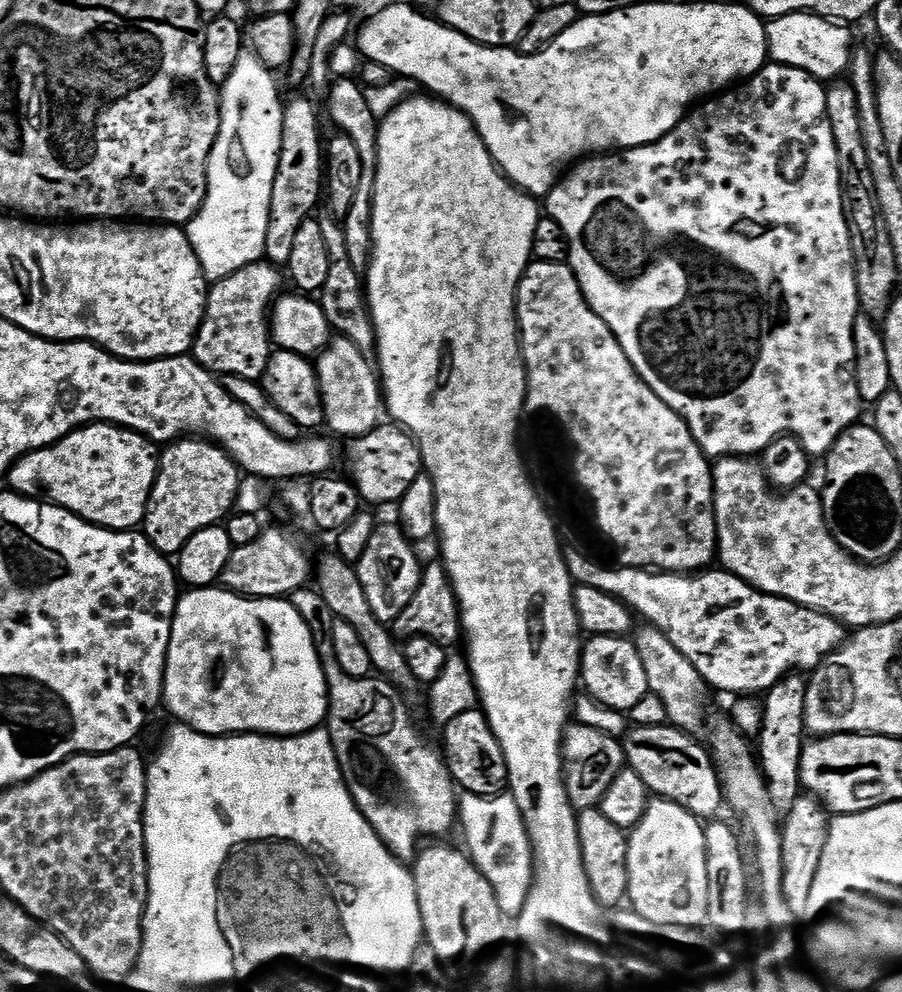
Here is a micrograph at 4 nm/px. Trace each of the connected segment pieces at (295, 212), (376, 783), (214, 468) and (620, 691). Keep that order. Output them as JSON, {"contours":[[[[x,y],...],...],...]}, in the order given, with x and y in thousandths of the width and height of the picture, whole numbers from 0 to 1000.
{"contours":[[[[337,97],[329,101],[320,100],[315,106],[308,175],[304,175],[304,192],[299,195],[299,228],[295,228],[293,249],[296,265],[319,267],[330,228],[335,228],[335,224],[344,221],[356,209],[360,190],[361,145],[358,140],[355,142],[355,121],[350,118],[350,109]]],[[[338,591],[324,598],[326,615],[335,619],[335,627],[344,631],[344,639],[350,644],[350,654],[355,660],[355,670],[364,689],[364,724],[361,733],[370,760],[377,769],[384,792],[397,813],[397,817],[415,833],[419,845],[442,867],[452,869],[462,862],[466,842],[492,845],[492,842],[508,831],[508,795],[504,786],[497,779],[497,771],[492,763],[477,751],[470,750],[470,742],[461,735],[452,714],[448,711],[445,695],[431,690],[425,683],[390,685],[388,679],[375,671],[370,663],[370,647],[368,646],[368,626],[370,624],[366,611],[349,592]]],[[[201,442],[185,449],[175,460],[173,485],[157,529],[160,539],[181,560],[194,561],[202,550],[206,550],[206,546],[215,542],[215,538],[220,538],[220,534],[241,531],[261,513],[267,483],[267,473],[263,472],[257,461],[243,448],[236,448],[226,442]]],[[[659,641],[646,646],[642,689],[667,712],[693,720],[700,719],[701,713],[720,698],[716,675],[712,663],[707,663],[704,648],[690,641]]]]}

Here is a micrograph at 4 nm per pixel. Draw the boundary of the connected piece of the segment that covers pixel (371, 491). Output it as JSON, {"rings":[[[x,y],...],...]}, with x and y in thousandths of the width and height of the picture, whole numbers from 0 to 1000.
{"rings":[[[422,425],[404,440],[387,443],[385,448],[387,476],[385,479],[394,488],[405,509],[438,509],[446,502],[446,498],[455,494],[459,482],[468,479],[470,467],[466,461],[466,452],[455,436],[449,435],[438,425]]]}

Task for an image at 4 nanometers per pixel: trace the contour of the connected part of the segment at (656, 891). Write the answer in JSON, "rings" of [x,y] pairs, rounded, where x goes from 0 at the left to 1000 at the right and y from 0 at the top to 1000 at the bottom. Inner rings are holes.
{"rings":[[[720,805],[718,816],[696,839],[695,910],[725,933],[738,930],[778,930],[785,926],[784,892],[780,831],[746,806]]]}

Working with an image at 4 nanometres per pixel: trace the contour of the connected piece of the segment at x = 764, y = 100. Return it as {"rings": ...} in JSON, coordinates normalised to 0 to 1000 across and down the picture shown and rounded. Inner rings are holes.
{"rings":[[[853,63],[837,77],[829,78],[815,91],[795,95],[779,102],[775,107],[768,108],[754,125],[747,127],[747,131],[743,131],[743,135],[738,135],[729,143],[706,149],[680,151],[673,155],[662,155],[644,160],[624,180],[609,192],[605,205],[608,205],[608,210],[605,206],[606,217],[613,218],[619,224],[619,228],[623,228],[623,232],[627,232],[627,240],[630,241],[629,265],[645,288],[645,296],[650,300],[650,304],[659,313],[659,317],[663,317],[663,321],[667,321],[667,325],[672,325],[672,329],[676,329],[681,341],[685,341],[694,361],[703,369],[706,377],[716,385],[716,389],[721,389],[721,393],[725,393],[725,397],[729,397],[729,401],[734,401],[734,405],[738,405],[738,409],[743,409],[743,413],[747,413],[758,422],[769,446],[774,446],[774,450],[779,454],[782,460],[786,462],[799,460],[834,462],[839,458],[847,457],[849,450],[854,450],[854,446],[858,446],[863,440],[879,440],[895,454],[897,461],[909,460],[909,462],[914,462],[925,450],[925,446],[929,446],[931,439],[955,422],[956,404],[951,397],[951,385],[947,381],[947,325],[953,315],[953,301],[949,287],[949,265],[945,255],[945,241],[942,240],[940,221],[936,215],[936,201],[931,191],[929,151],[925,147],[925,135],[920,131],[920,123],[916,115],[916,89],[910,82],[884,69]]]}

